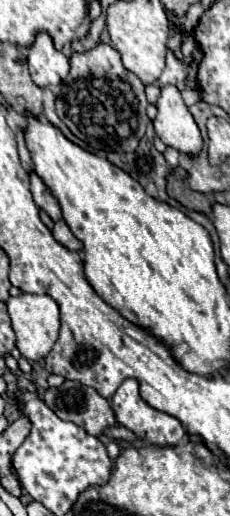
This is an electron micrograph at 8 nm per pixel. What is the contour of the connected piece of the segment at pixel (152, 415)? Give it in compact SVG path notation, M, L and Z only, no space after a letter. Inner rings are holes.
M126 379L114 393L112 409L116 413L116 421L132 431L138 441L146 441L156 447L172 447L186 433L176 417L166 415L142 401L134 379Z

